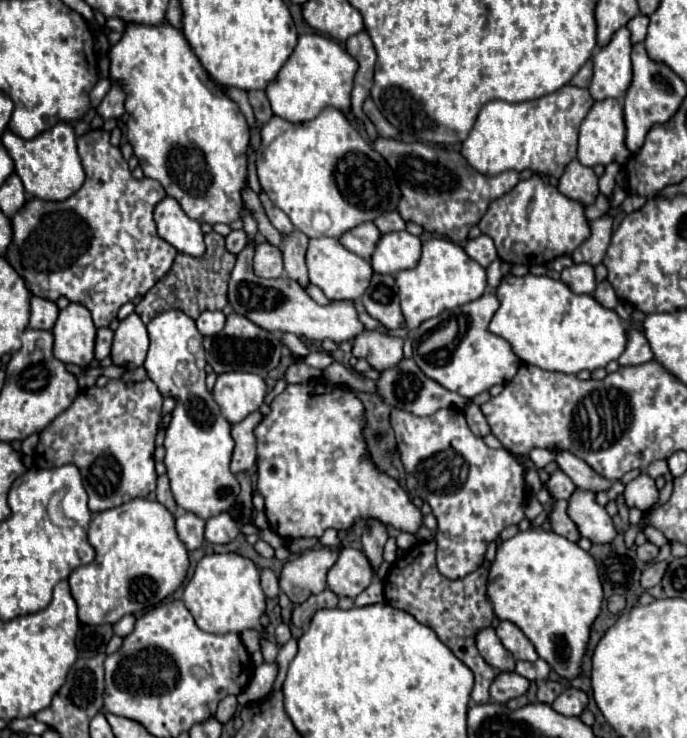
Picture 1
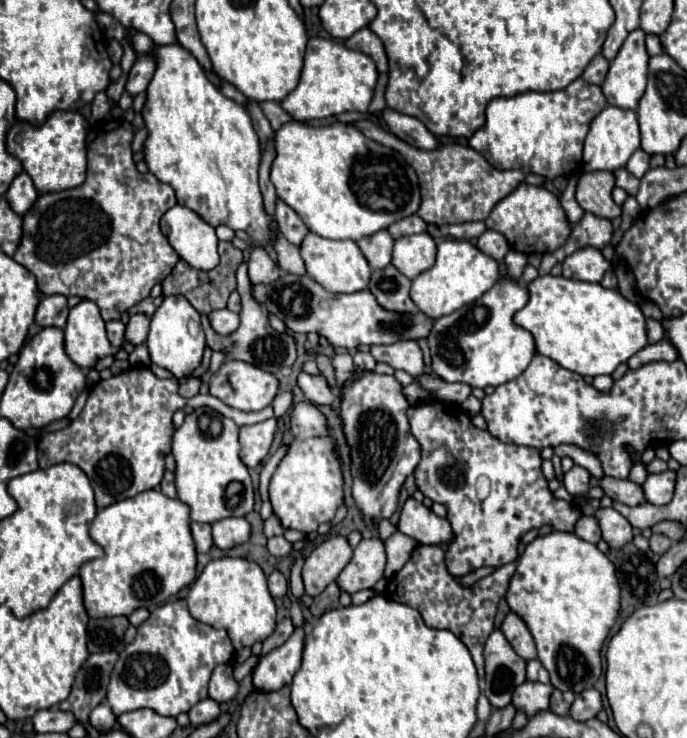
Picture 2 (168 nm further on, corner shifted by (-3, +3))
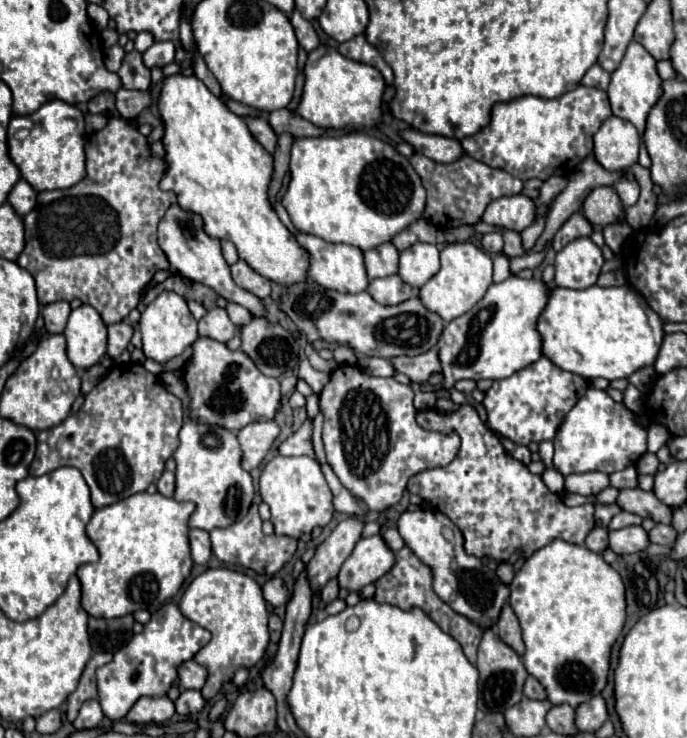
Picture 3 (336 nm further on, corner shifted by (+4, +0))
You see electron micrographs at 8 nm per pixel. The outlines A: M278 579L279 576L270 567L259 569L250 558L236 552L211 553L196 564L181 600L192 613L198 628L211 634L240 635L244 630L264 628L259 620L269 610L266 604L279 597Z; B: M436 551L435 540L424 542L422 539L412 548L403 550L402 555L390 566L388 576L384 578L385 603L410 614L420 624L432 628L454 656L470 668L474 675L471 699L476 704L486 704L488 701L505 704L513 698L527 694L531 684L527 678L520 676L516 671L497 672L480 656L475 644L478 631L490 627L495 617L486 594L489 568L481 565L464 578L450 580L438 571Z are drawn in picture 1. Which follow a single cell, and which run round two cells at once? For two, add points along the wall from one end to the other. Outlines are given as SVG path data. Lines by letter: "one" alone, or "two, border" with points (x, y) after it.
A: two, border (261, 569), (259, 573), (260, 587), (263, 594), (269, 600)
B: two, border (498, 672), (493, 677), (489, 686), (490, 700)

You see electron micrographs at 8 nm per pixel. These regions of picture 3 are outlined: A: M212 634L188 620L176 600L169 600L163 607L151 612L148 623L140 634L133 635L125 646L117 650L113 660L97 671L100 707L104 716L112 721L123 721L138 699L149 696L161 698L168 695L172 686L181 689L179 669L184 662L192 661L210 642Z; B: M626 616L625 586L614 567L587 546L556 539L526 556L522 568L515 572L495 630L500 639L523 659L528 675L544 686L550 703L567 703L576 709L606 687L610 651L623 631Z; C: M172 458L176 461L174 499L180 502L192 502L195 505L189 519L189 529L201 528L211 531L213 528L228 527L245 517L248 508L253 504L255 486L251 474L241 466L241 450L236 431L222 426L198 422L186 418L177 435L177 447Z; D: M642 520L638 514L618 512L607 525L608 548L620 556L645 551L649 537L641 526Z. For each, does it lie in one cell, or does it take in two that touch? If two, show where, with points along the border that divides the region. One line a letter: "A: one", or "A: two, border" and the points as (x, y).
A: one
B: two, border (508, 602), (521, 627), (525, 650), (520, 656)
C: one
D: two, border (640, 525), (632, 524), (607, 529)

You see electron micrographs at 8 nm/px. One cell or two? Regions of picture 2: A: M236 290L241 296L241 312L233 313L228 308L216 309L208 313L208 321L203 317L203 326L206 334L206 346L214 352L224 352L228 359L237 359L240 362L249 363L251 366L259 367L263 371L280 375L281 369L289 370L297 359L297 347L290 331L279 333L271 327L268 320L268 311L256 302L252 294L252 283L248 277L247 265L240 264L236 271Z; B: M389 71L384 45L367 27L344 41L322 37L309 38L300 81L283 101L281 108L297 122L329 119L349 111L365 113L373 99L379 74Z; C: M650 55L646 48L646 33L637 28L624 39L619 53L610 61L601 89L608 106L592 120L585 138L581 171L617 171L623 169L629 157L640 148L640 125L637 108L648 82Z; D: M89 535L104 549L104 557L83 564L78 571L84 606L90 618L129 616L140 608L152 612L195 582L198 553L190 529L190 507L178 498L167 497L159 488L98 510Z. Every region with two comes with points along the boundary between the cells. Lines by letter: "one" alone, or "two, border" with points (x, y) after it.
A: two, border (238, 313), (239, 324), (227, 335), (217, 333), (210, 326), (209, 322)
B: two, border (343, 41), (348, 48), (361, 50), (366, 54), (374, 62), (379, 73)
C: two, border (608, 105), (611, 104), (636, 111)
D: one

